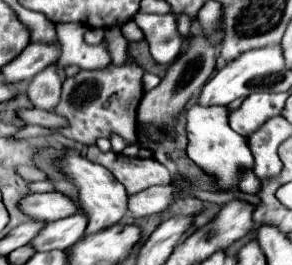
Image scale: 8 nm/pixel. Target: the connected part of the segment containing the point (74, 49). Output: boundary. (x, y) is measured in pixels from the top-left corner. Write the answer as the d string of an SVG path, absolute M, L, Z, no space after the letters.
M59 24L57 34L59 34L59 44L61 44L61 56L57 62L57 72L64 75L64 70L69 64L77 64L83 70L89 68L101 68L111 62L105 44L89 46L83 40L85 26L83 24Z

